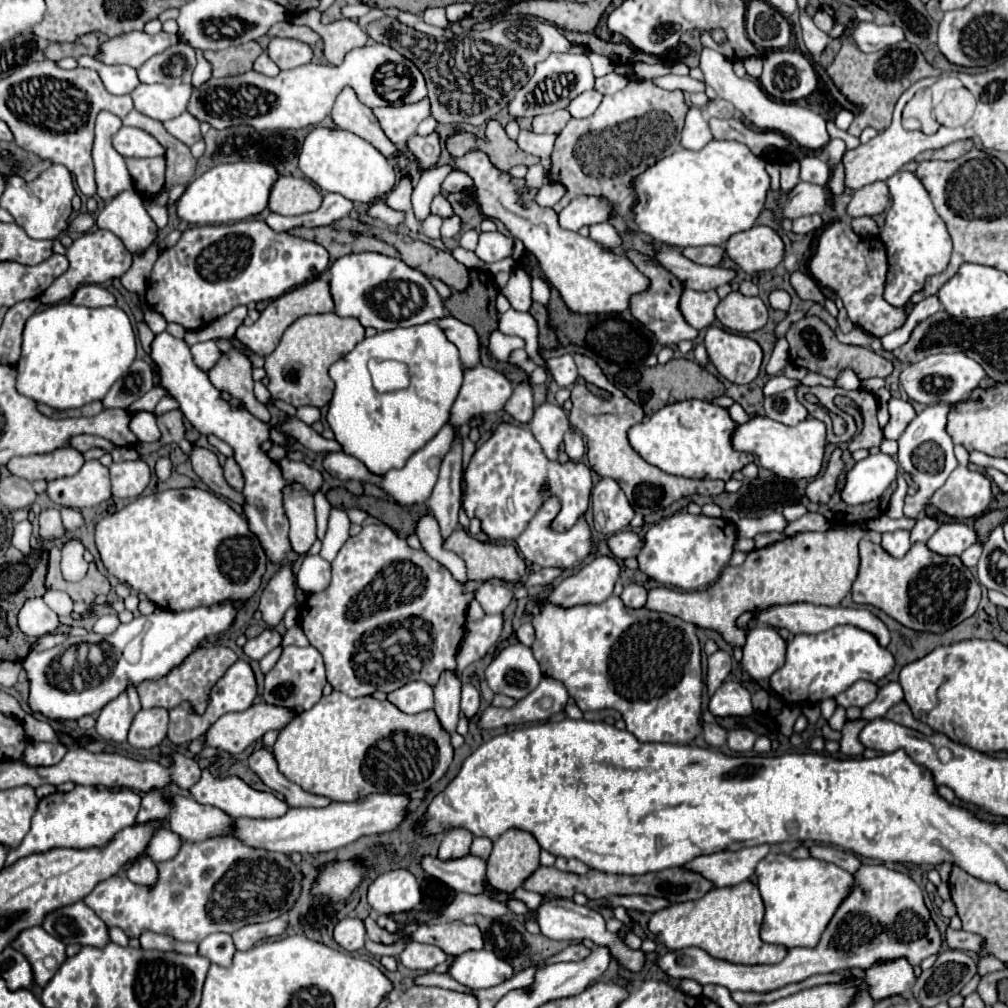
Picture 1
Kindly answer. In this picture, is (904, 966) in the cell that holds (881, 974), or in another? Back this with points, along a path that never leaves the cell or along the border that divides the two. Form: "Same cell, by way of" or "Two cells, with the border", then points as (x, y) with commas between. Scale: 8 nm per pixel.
Same cell, by way of (892, 971)

